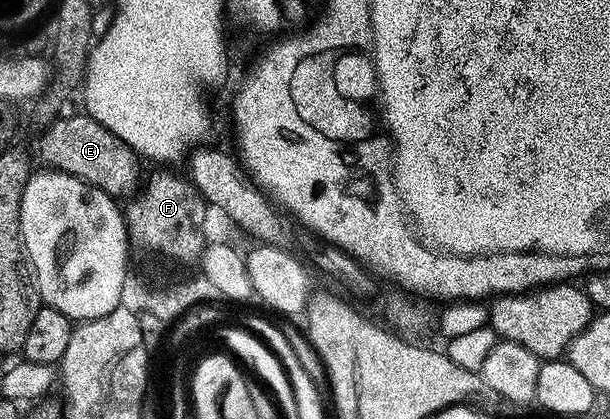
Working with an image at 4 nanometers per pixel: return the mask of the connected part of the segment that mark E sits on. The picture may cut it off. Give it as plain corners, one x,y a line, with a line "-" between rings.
77,114
67,120
58,119
39,136
42,137
38,140
37,159
42,159
50,168
59,168
59,173
93,184
99,192
106,192
111,198
133,186
135,152
91,116

